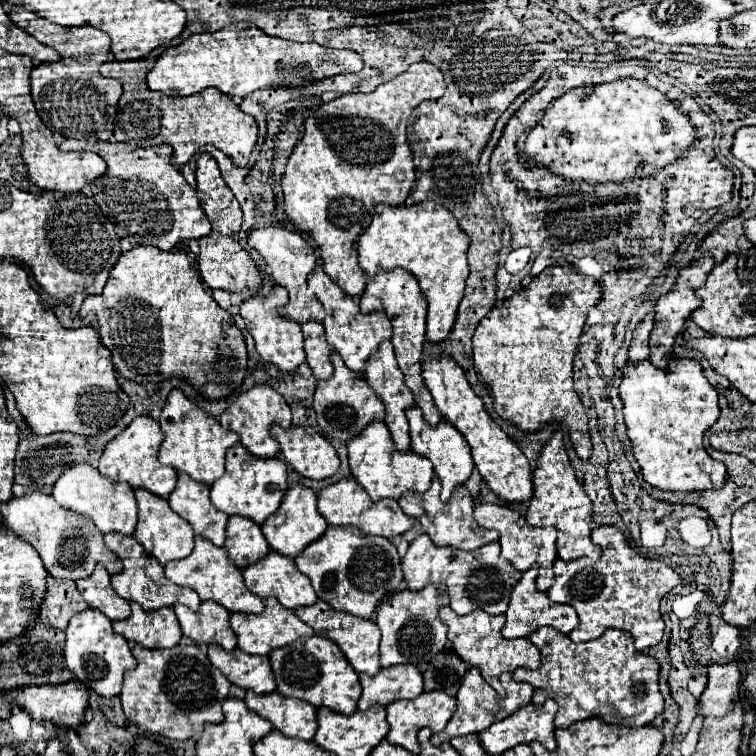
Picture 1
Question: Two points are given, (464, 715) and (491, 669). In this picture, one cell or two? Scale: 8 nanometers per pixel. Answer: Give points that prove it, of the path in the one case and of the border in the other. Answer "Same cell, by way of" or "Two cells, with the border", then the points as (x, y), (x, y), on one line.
Two cells, with the border (470, 668), (480, 668), (485, 682), (490, 684), (490, 687), (493, 687), (499, 696)

